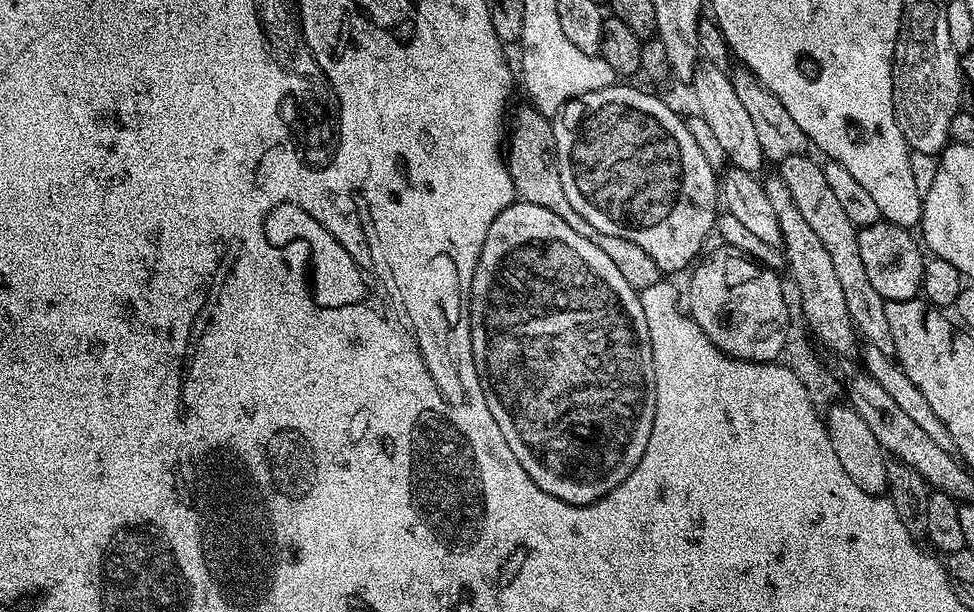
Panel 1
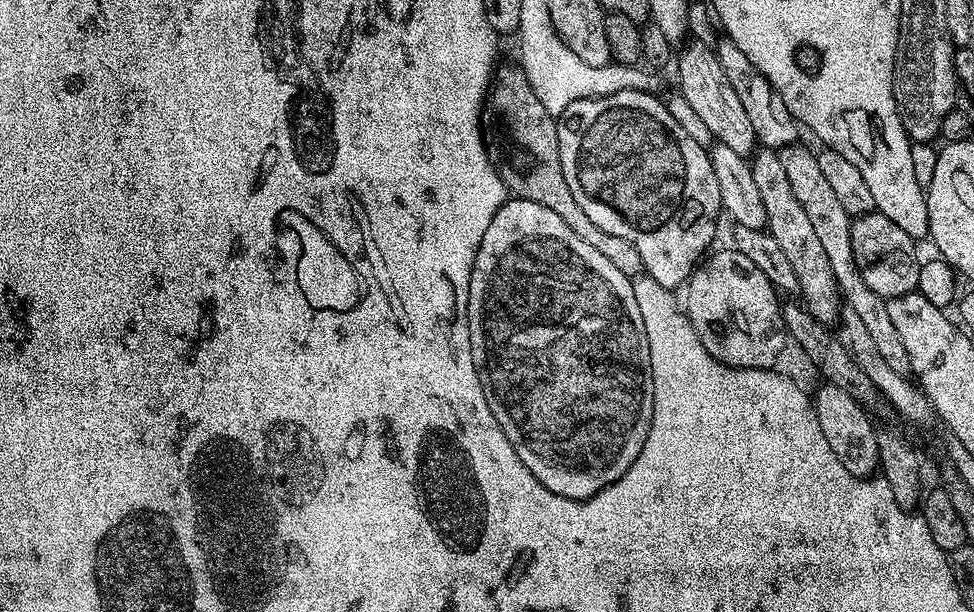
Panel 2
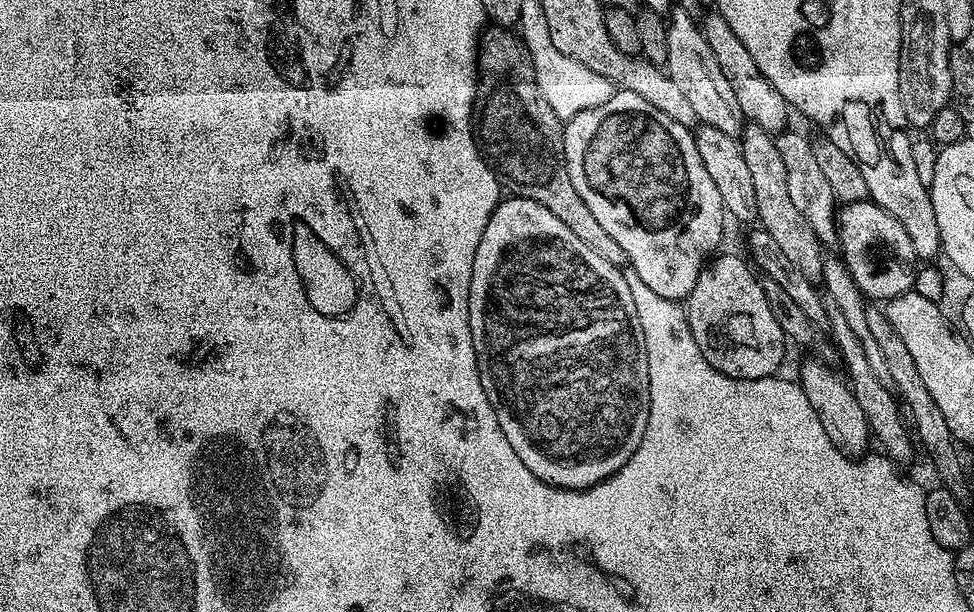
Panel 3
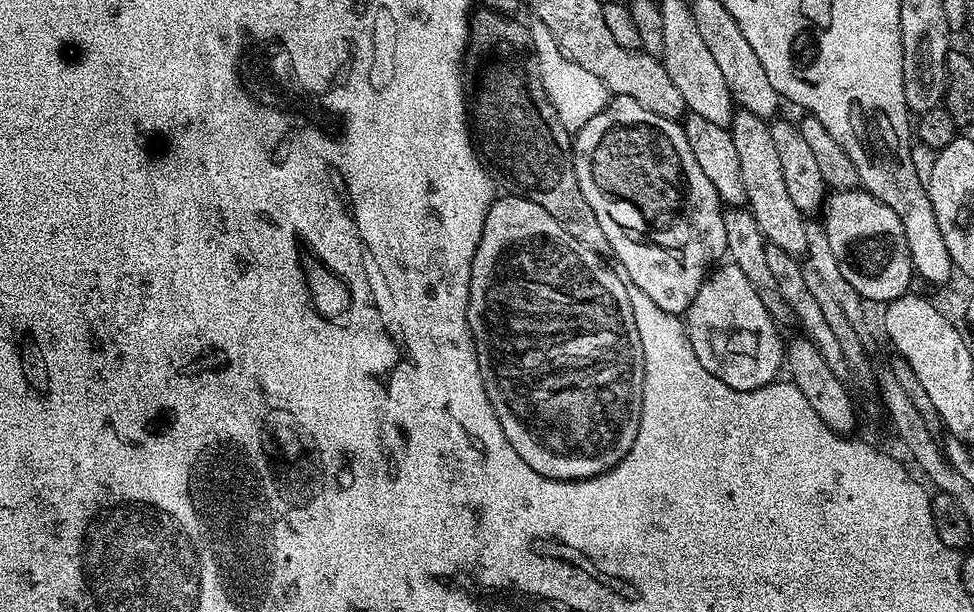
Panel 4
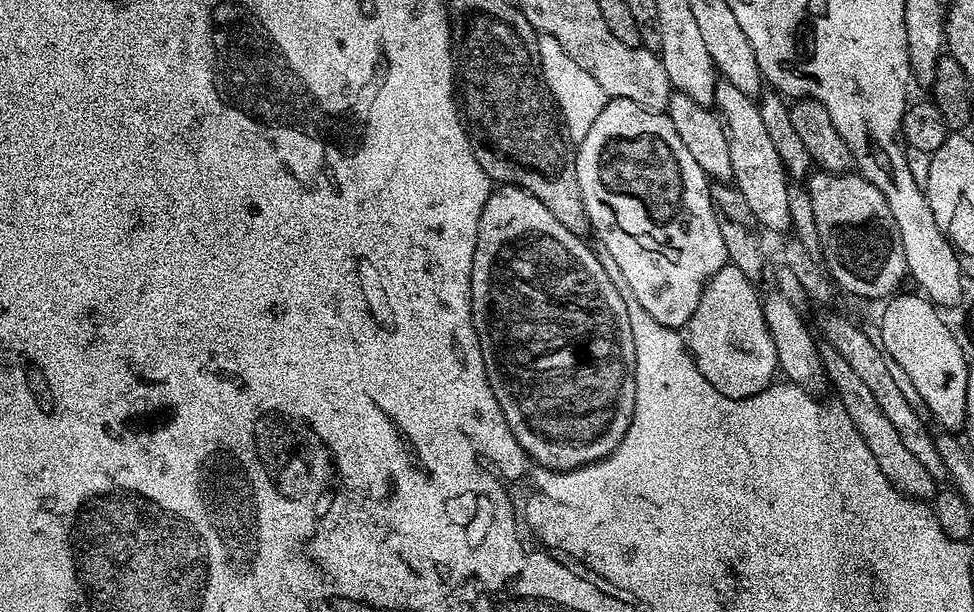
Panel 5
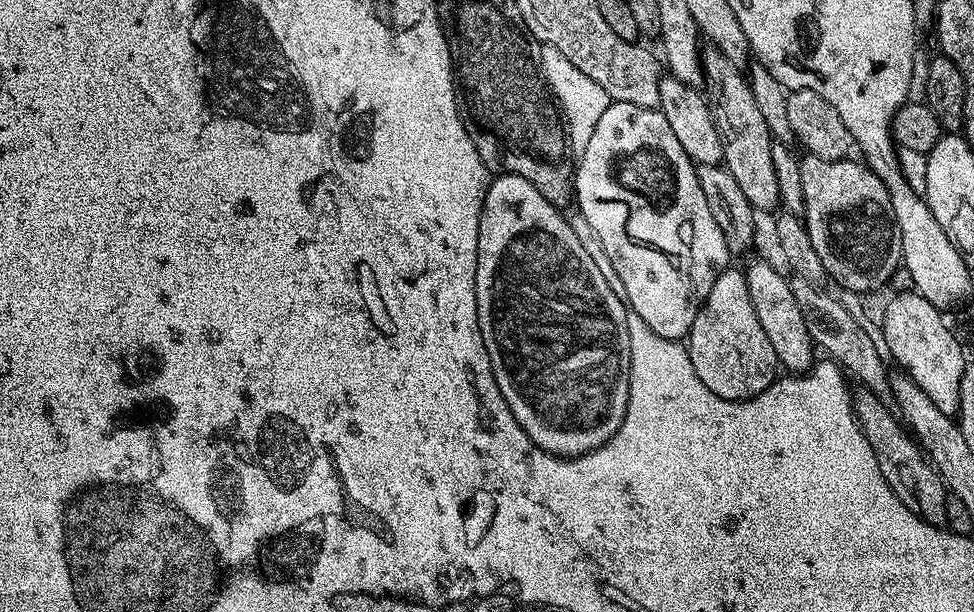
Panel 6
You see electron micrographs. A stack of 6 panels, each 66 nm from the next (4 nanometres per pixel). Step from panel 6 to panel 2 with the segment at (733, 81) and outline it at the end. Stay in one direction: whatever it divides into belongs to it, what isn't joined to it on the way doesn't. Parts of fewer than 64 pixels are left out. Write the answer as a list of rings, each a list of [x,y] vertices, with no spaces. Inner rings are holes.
[[[761,147],[751,157],[750,163],[754,183],[758,186],[758,194],[762,194],[762,206],[768,215],[766,231],[775,238],[778,246],[782,246],[786,258],[790,258],[790,266],[794,266],[794,274],[798,274],[799,299],[818,322],[835,325],[840,319],[842,307],[840,287],[834,278],[834,270],[830,270],[830,261],[826,258],[826,250],[818,239],[818,233],[814,231],[810,217],[806,210],[802,210],[802,205],[790,186],[790,178],[782,166],[779,151]]]

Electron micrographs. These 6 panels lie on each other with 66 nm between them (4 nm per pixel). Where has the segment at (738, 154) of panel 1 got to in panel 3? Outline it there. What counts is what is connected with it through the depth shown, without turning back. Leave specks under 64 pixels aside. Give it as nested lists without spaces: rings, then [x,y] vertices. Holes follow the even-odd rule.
[[[676,6],[671,9],[666,23],[668,26],[666,34],[668,76],[674,78],[674,82],[678,82],[679,88],[686,94],[686,99],[690,101],[690,106],[694,109],[700,124],[715,126],[717,130],[722,130],[725,134],[739,137],[746,123],[742,106],[738,106],[738,98],[734,98],[734,90],[730,87],[726,74],[722,74],[718,66],[718,58],[714,58],[714,54],[710,51],[703,27],[698,23],[697,17]]]

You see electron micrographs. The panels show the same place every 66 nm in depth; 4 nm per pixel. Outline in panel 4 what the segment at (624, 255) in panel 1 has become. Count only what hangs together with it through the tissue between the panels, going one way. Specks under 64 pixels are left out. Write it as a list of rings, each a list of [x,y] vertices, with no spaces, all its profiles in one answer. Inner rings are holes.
[[[485,7],[473,11],[468,25],[468,44],[464,48],[462,79],[466,116],[478,145],[478,155],[490,169],[491,175],[499,183],[501,180],[511,195],[538,202],[538,206],[542,206],[542,210],[546,210],[546,214],[550,214],[550,218],[554,218],[554,222],[558,222],[558,226],[562,226],[562,230],[566,230],[570,238],[582,242],[582,246],[590,250],[607,253],[609,246],[606,234],[602,234],[598,217],[578,186],[578,174],[572,161],[574,140],[570,129],[562,126],[562,118],[558,118],[558,110],[554,110],[540,81],[540,69],[536,66],[536,53],[532,51],[532,36],[528,33],[528,24],[519,24],[511,15],[492,12]]]

